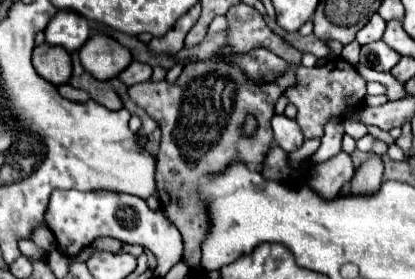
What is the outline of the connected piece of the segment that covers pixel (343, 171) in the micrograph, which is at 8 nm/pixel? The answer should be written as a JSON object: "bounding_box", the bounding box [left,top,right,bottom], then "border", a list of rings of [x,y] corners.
{"bounding_box":[308,152,354,200],"border":[[[340,152],[334,158],[320,162],[316,166],[310,166],[308,170],[308,182],[312,190],[326,200],[334,198],[352,176],[354,176],[354,166],[346,152]]]}

